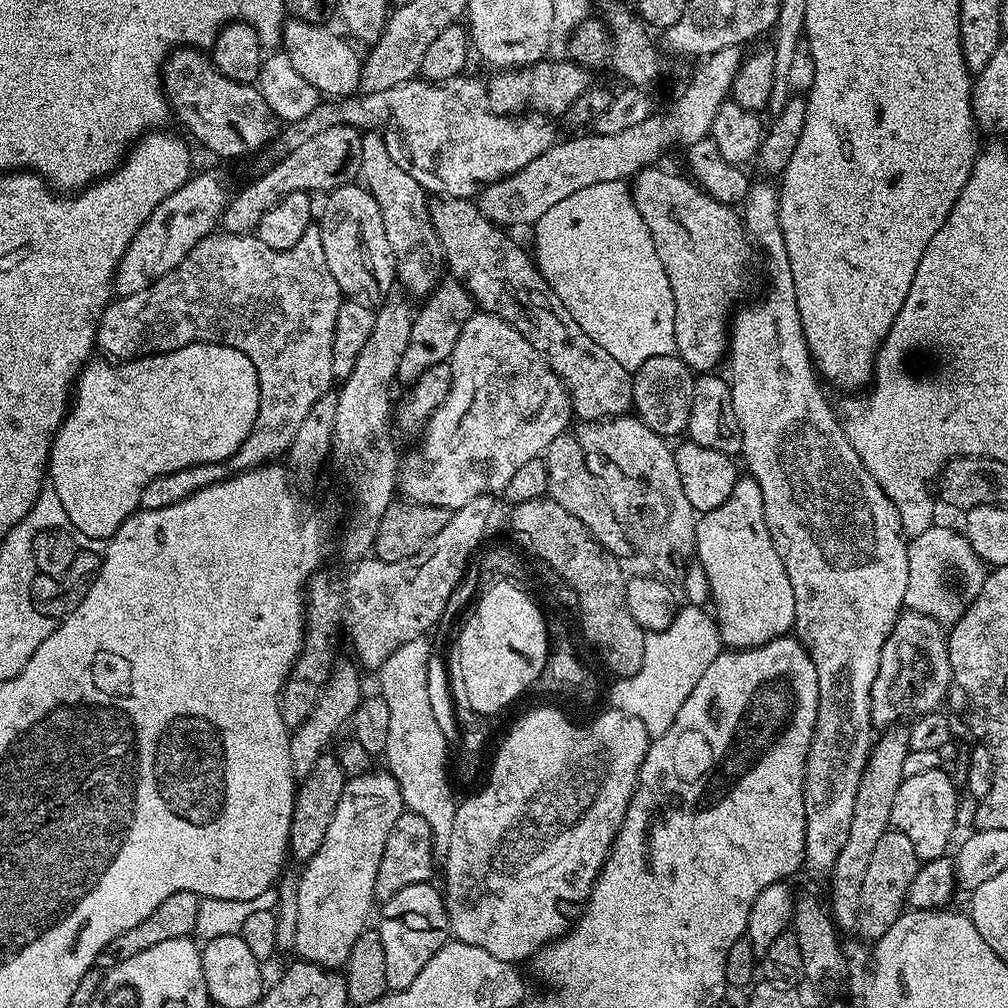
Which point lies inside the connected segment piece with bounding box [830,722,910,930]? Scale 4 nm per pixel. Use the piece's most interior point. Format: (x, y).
(873, 808)

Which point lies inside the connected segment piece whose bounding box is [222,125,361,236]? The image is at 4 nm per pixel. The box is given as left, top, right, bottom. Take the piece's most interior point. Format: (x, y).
(330, 159)

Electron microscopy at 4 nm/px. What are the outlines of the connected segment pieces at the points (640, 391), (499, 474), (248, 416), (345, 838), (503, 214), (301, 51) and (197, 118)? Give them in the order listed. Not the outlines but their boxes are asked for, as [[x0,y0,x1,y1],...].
[[632,356,694,438],[398,310,570,510],[46,344,260,542],[295,770,405,969],[480,47,741,226],[281,19,363,98],[162,48,278,160]]

